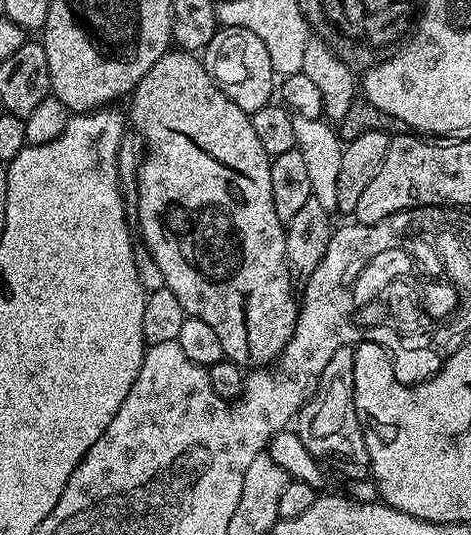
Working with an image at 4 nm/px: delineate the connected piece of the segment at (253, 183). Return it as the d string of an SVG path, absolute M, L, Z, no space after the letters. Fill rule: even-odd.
M171 48L166 51L164 56L160 56L160 60L156 60L156 64L152 64L152 68L148 68L148 72L134 87L129 95L130 114L128 110L128 118L136 129L142 133L142 138L146 141L146 159L142 162L142 167L136 170L136 191L138 190L138 222L136 218L137 233L142 235L144 244L148 248L148 252L152 252L152 260L156 260L156 265L160 268L160 273L164 275L164 284L166 289L172 292L172 296L176 296L176 300L180 300L180 308L184 308L187 316L204 320L204 324L211 326L216 331L216 337L220 339L220 348L223 355L227 359L235 362L236 365L243 368L266 368L271 364L277 363L278 357L282 355L282 350L288 344L288 340L292 336L292 332L296 328L296 320L298 319L299 299L296 297L295 283L290 281L290 273L288 272L288 264L286 263L286 228L280 220L280 216L276 216L276 204L272 204L272 168L270 167L271 156L268 152L264 152L264 148L260 145L260 140L256 136L256 131L250 123L250 115L245 114L239 106L232 104L232 100L228 100L228 96L224 96L224 92L212 80L212 76L206 70L205 61L197 53L189 50L180 50Z

